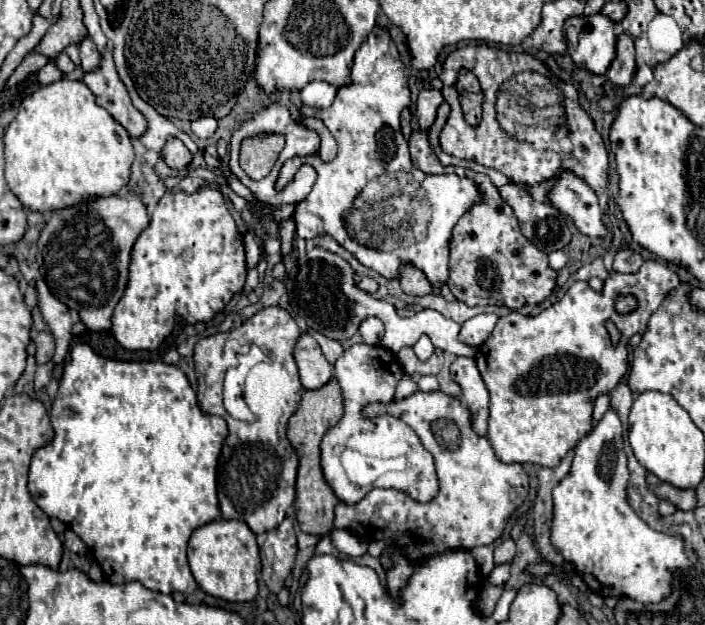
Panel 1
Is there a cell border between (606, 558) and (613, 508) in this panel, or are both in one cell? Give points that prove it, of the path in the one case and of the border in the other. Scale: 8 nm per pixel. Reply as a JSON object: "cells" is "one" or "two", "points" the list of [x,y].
{"cells":"one","points":[[615,535]]}

